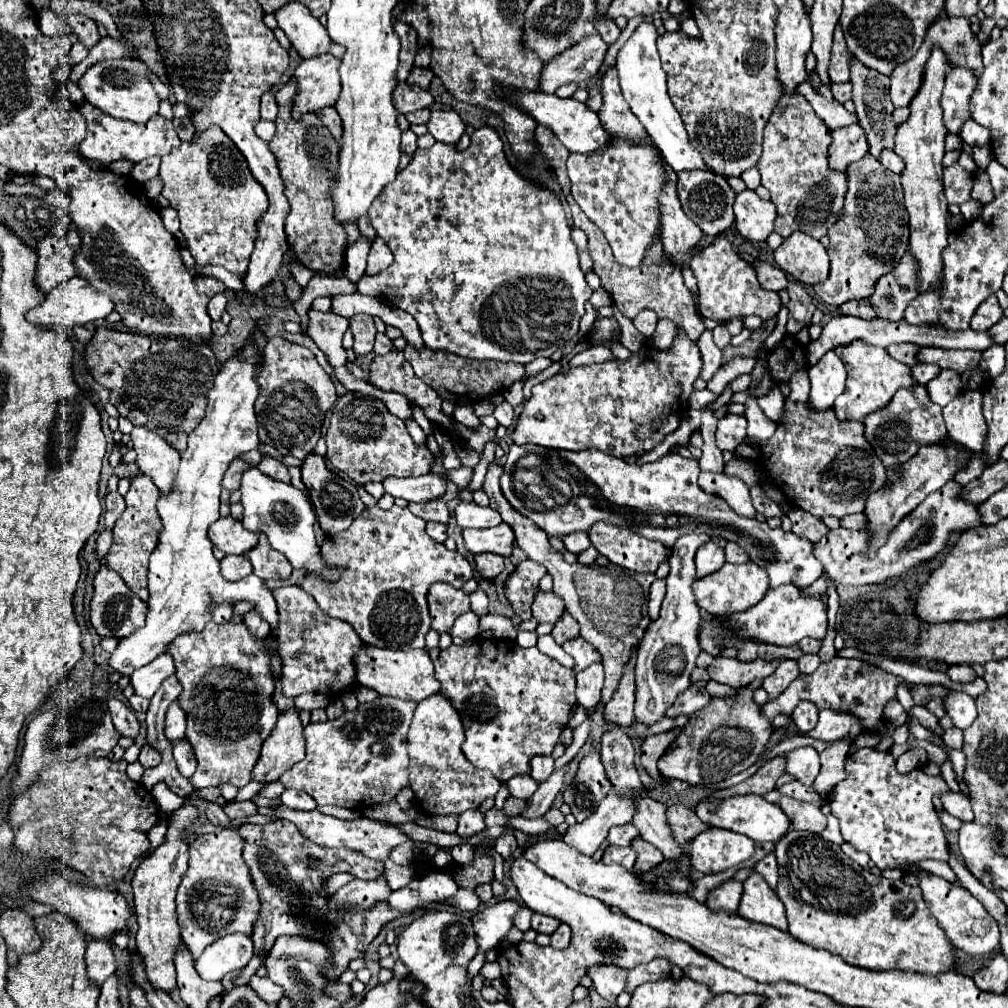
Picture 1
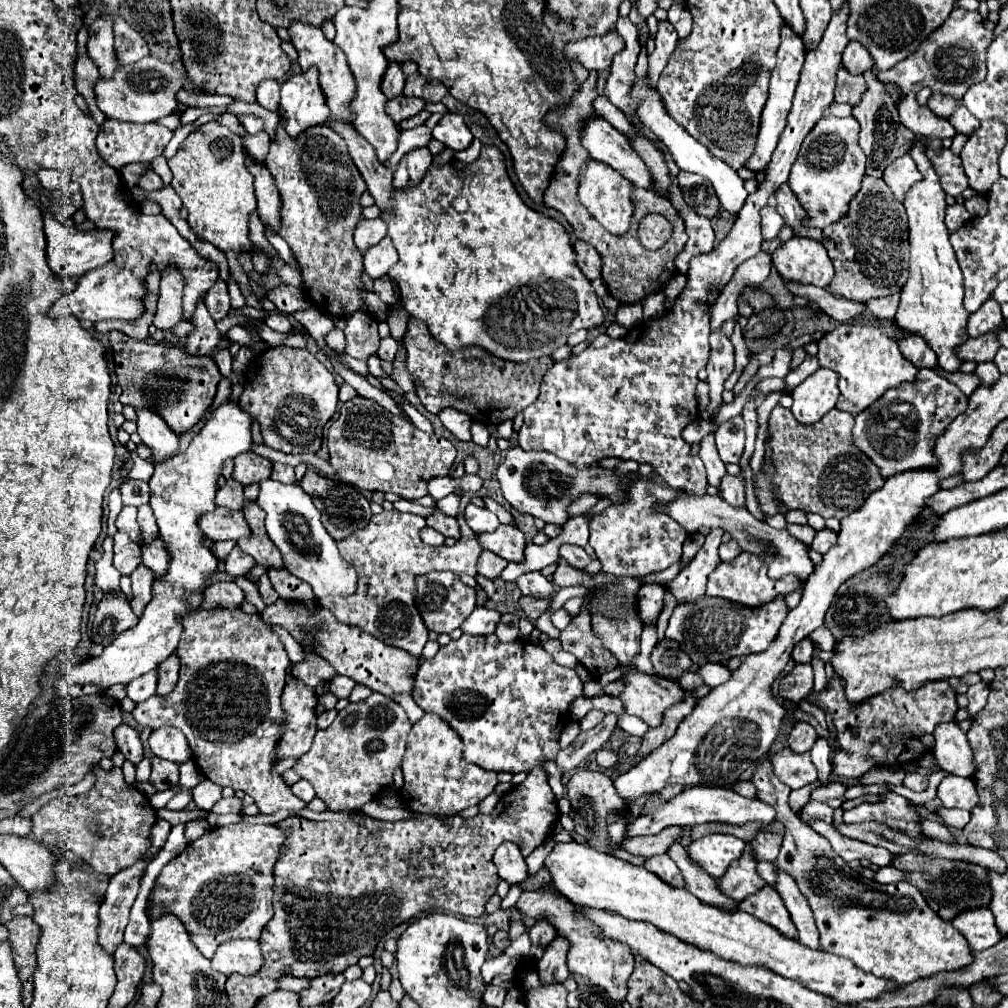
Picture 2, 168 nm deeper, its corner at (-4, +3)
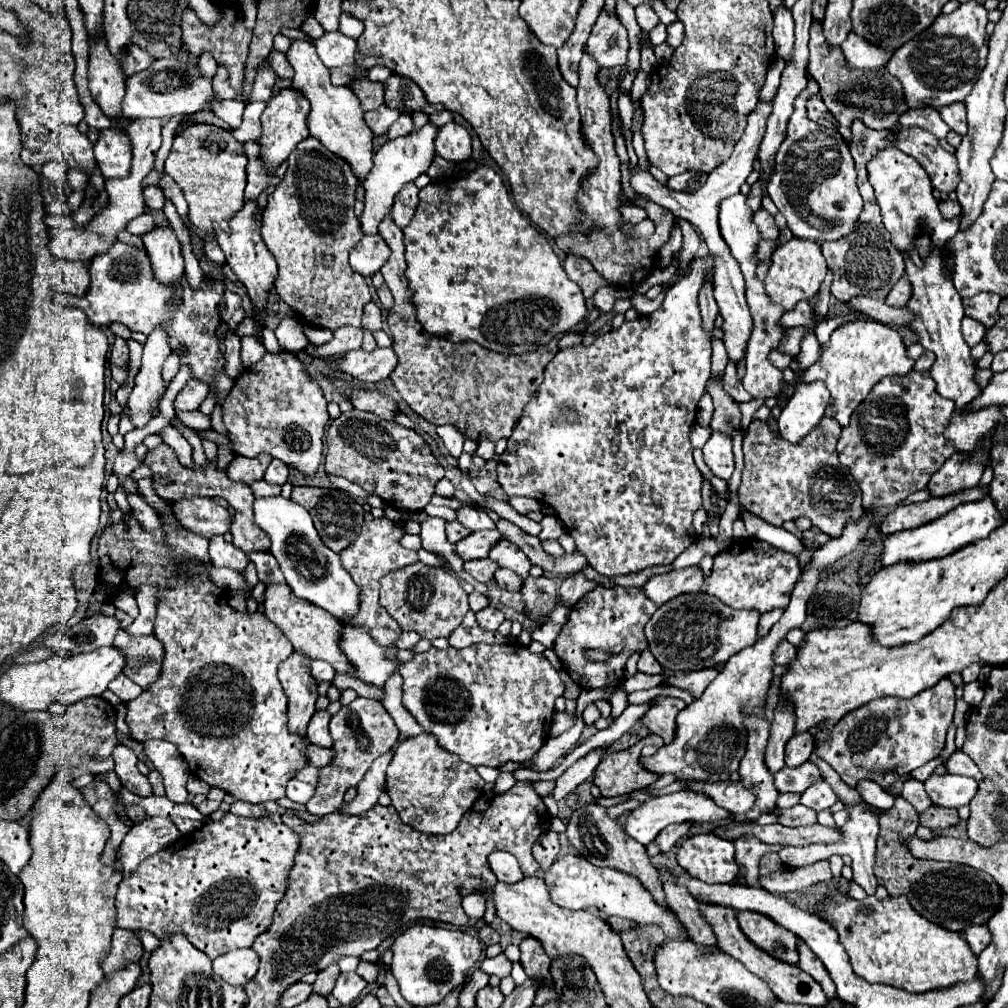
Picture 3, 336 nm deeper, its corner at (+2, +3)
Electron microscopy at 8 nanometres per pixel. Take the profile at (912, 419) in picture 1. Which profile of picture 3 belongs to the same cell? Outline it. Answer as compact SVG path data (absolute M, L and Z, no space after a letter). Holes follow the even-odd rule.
M912 370L906 376L886 376L872 388L868 398L864 398L864 402L856 408L856 414L852 414L850 424L842 430L836 448L840 464L850 468L850 474L856 482L860 482L864 508L892 506L902 502L908 494L926 488L932 474L954 454L954 444L944 436L944 428L948 426L954 408L956 404L952 400L940 398L936 392L936 382L928 372Z

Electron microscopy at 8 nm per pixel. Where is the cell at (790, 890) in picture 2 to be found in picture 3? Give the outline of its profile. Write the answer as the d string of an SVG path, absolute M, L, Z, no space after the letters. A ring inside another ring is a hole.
M798 938L798 954L800 954L800 960L798 960L798 966L808 972L812 978L816 978L816 982L820 982L822 990L826 992L826 996L834 996L836 994L836 988L834 988L834 982L828 974L828 970L824 968L824 964L820 962L820 958L816 958L816 954L812 954L812 950L808 950L808 944Z

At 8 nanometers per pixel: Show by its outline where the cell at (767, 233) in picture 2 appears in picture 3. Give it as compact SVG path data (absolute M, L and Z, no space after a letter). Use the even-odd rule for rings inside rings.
M764 208L754 214L754 224L758 226L758 232L760 232L762 240L776 240L778 234L780 234L780 228L776 226L774 216L768 214Z

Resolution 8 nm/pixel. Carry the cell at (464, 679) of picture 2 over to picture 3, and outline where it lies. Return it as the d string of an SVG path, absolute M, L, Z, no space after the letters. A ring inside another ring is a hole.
M512 642L512 644L502 644L502 646L490 646L490 644L472 644L468 648L446 648L446 650L438 650L438 648L430 648L428 652L416 654L410 662L400 666L400 674L404 678L404 706L410 710L410 714L416 718L416 722L430 734L434 734L438 738L438 744L442 748L446 748L448 752L452 752L454 756L458 756L460 760L472 764L472 766L504 766L506 762L524 762L528 758L532 758L538 748L546 742L550 726L552 726L552 718L556 714L556 706L554 700L564 696L564 684L556 672L556 668L550 664L550 660L544 654L532 654L526 646L522 646L520 642Z

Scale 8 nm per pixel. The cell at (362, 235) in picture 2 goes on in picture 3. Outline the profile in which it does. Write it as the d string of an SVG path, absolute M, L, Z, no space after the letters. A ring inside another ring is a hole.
M426 124L406 136L388 140L376 154L374 154L374 166L366 176L364 188L366 188L366 200L364 200L364 212L360 216L360 226L364 234L378 234L378 224L382 222L388 206L392 206L394 196L404 188L404 184L416 180L422 172L428 170L434 158L434 138L436 138L436 126Z

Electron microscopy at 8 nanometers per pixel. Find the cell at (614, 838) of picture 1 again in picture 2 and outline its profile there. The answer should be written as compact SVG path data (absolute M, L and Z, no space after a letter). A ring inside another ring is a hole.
M696 786L696 788L684 788L680 794L676 794L672 800L664 802L658 810L642 814L634 818L626 826L626 836L642 836L642 834L658 834L668 826L696 826L706 822L724 822L724 824L746 824L746 822L772 822L774 820L774 808L760 802L758 798L744 798L728 788L716 788L716 786Z

